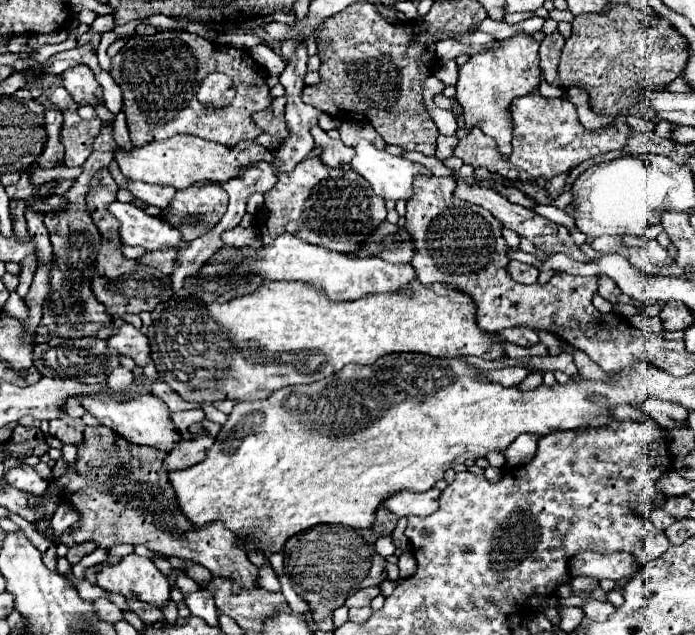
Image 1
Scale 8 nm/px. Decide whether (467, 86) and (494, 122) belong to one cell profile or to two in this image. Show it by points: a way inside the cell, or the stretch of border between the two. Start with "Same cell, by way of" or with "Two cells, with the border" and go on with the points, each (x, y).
Same cell, by way of (480, 103)

